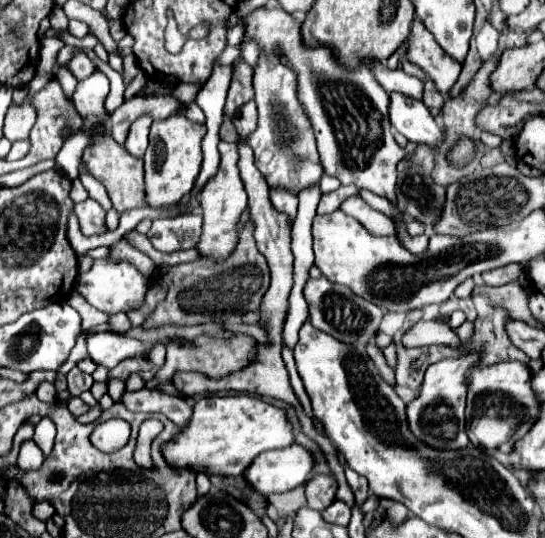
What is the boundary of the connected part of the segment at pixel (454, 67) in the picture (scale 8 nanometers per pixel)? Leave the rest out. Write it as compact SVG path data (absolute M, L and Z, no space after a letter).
M419 18L413 20L407 46L407 58L417 64L429 78L433 78L441 92L447 94L461 72L461 64L445 54L445 50L435 42L433 34L419 22Z

